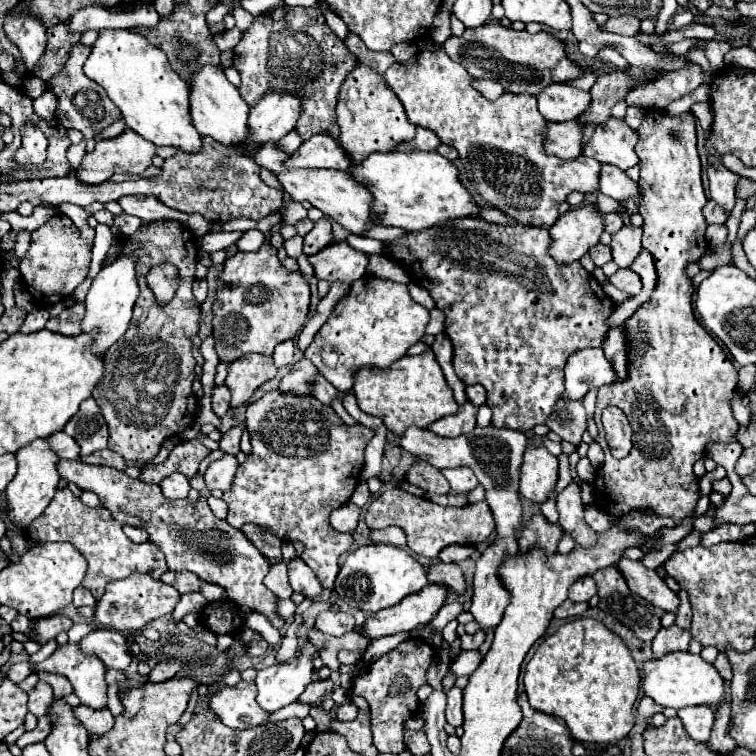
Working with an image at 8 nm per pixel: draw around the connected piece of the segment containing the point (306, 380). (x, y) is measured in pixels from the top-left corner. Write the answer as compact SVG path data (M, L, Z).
M301 358L299 362L291 364L287 376L279 382L279 392L293 394L293 396L313 396L311 394L311 384L319 376L319 370L309 358Z

